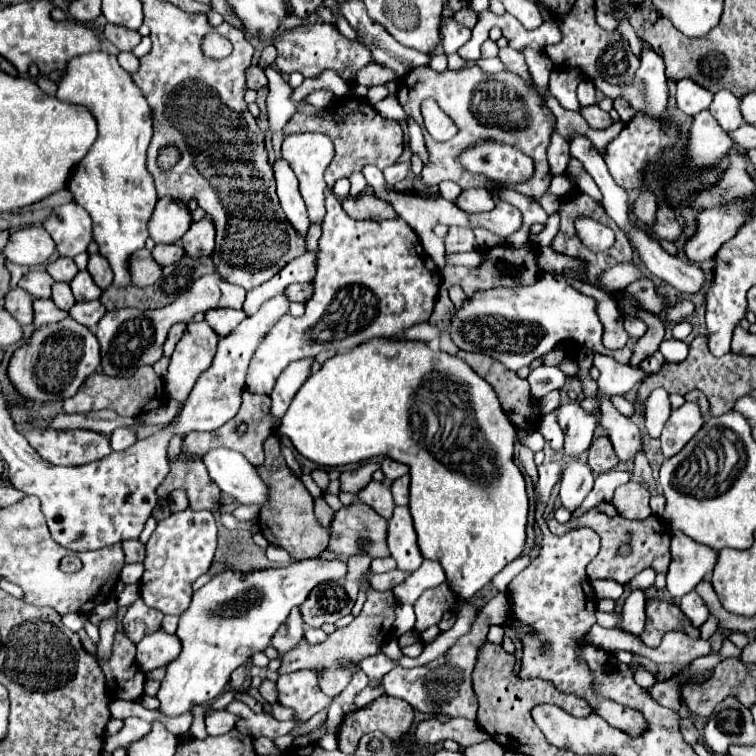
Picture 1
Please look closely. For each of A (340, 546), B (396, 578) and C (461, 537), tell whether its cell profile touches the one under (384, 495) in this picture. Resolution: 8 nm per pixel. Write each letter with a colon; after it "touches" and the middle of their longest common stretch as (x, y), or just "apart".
A: touches (372, 508)
B: apart
C: apart

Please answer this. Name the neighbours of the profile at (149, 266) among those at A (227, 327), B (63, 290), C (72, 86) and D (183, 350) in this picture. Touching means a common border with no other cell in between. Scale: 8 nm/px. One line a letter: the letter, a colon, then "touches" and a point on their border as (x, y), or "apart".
A: apart
B: apart
C: touches (127, 264)
D: apart

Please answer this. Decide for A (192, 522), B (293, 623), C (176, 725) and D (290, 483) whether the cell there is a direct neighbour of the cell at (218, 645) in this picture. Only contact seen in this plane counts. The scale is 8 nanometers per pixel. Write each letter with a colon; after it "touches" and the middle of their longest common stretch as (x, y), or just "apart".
A: touches (188, 604)
B: touches (281, 623)
C: touches (176, 716)
D: touches (305, 558)

